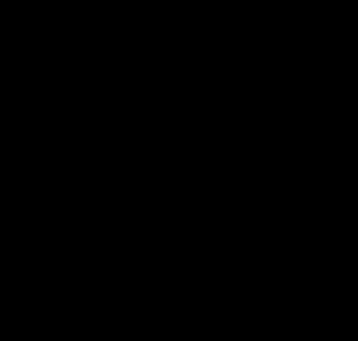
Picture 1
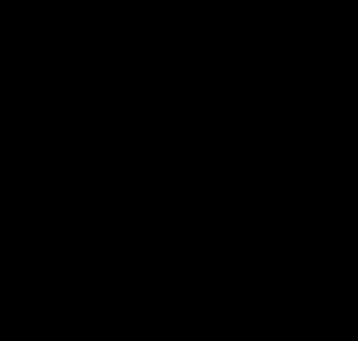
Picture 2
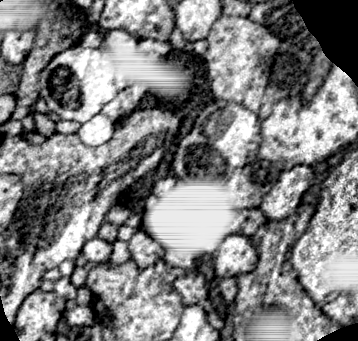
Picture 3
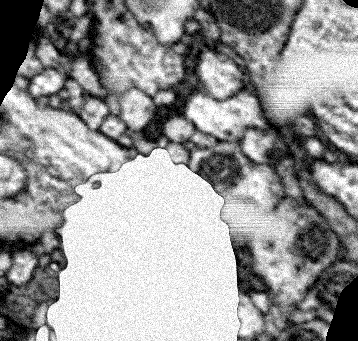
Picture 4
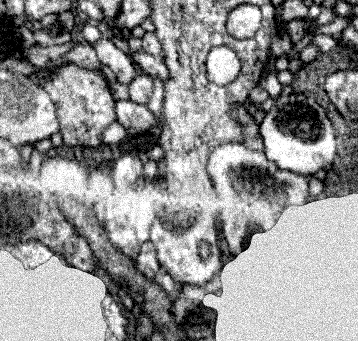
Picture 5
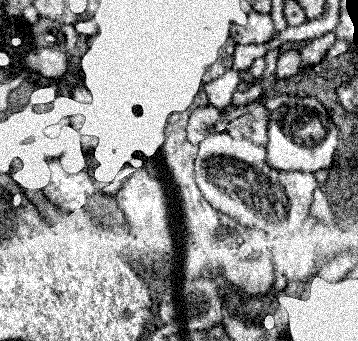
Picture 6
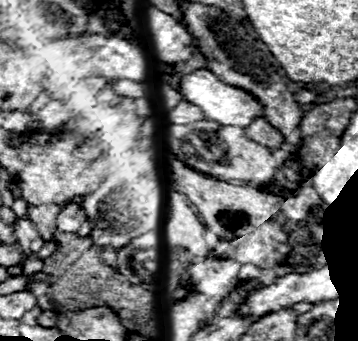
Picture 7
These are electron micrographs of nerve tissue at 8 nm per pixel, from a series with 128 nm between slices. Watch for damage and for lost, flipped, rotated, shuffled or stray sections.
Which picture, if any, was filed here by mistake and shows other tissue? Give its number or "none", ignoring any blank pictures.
none

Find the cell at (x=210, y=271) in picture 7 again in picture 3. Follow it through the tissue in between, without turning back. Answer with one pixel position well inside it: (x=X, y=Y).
(x=195, y=13)

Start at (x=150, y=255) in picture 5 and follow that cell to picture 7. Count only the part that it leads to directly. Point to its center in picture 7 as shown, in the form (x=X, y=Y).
(x=260, y=130)

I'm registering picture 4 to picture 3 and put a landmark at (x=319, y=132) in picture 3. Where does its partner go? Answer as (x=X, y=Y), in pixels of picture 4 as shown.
(x=333, y=179)

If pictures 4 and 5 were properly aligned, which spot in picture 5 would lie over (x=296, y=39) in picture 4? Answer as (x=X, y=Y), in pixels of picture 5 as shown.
(x=30, y=250)

